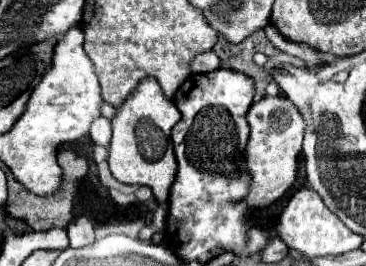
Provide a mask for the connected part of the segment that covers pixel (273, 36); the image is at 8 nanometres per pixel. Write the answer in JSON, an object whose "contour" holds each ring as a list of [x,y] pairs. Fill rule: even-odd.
{"contour":[[[267,26],[265,33],[269,41],[274,46],[283,52],[301,58],[305,61],[308,68],[318,68],[318,66],[322,66],[322,64],[324,64],[322,54],[318,54],[318,50],[314,50],[314,48],[311,48],[304,43],[295,43],[291,40],[286,40],[286,38],[283,38],[284,36],[276,30],[275,26]]]}

